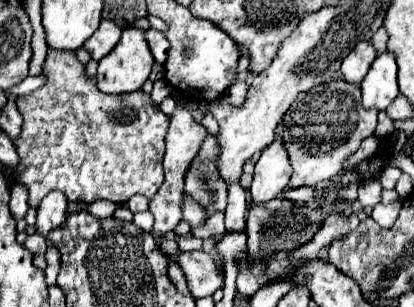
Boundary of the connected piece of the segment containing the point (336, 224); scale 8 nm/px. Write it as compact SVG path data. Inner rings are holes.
M331 212L323 224L323 228L313 236L313 240L309 244L303 244L303 248L295 250L293 258L317 258L321 254L323 248L327 248L335 238L341 238L349 232L353 232L360 224L360 219L357 216L349 216L343 218L337 212Z

